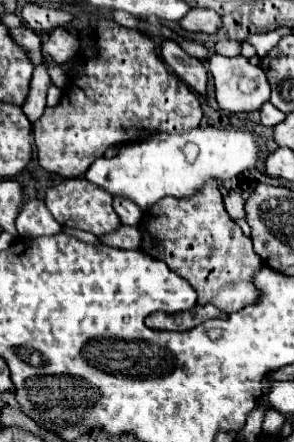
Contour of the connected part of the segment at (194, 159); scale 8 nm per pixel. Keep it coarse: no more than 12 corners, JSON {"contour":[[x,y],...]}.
{"contour":[[248,131],[158,133],[86,179],[142,209],[266,155]]}

